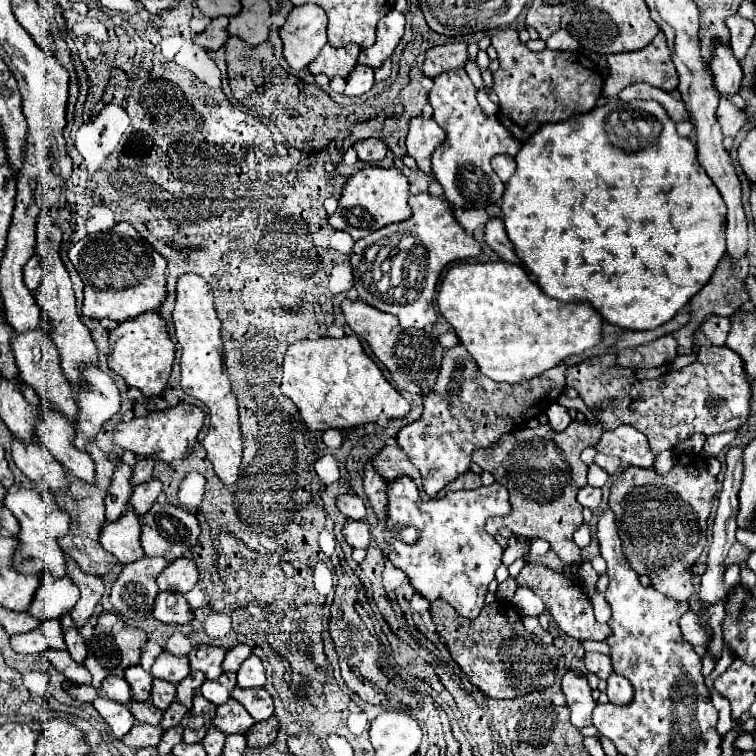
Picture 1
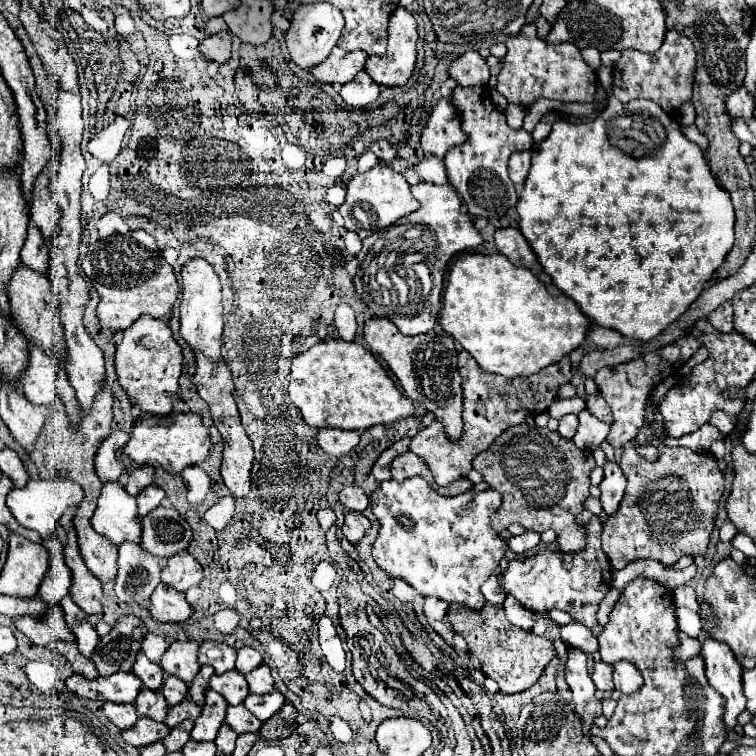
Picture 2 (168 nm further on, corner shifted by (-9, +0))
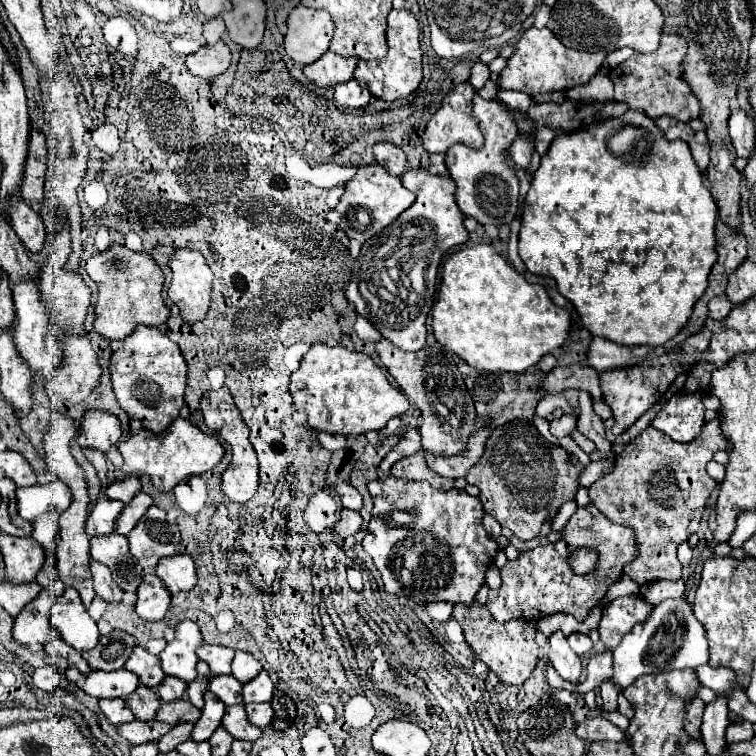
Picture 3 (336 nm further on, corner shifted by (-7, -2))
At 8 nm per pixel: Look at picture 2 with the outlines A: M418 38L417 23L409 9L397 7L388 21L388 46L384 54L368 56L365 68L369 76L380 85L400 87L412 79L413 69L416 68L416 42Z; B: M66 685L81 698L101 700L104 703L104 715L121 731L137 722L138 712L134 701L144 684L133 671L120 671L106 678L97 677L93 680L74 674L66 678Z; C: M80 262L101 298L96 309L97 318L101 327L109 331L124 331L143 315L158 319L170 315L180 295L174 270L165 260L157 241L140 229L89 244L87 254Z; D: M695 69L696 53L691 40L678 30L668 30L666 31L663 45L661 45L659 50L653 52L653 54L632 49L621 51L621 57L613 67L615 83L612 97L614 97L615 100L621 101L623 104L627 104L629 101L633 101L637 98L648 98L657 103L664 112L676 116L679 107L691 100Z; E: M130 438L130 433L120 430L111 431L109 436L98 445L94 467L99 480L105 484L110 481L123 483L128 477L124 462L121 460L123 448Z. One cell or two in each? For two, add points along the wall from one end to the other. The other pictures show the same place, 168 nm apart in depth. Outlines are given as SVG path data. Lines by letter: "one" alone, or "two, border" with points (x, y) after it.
A: one
B: two, border (103, 702), (112, 701), (133, 704)
C: one
D: one
E: one

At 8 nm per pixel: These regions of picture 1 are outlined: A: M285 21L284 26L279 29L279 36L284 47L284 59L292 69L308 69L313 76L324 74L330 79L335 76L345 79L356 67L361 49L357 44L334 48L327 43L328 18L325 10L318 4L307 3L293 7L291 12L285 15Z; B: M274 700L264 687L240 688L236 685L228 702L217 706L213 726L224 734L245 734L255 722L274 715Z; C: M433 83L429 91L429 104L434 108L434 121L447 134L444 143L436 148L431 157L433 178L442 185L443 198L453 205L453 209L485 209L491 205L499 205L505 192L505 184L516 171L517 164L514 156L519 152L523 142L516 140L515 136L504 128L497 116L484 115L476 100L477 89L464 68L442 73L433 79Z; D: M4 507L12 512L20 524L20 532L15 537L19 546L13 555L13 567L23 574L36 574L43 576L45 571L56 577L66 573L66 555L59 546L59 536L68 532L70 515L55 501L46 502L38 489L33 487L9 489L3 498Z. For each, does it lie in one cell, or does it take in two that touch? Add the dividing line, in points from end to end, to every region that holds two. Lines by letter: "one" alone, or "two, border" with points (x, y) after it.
A: two, border (327, 43), (321, 48), (307, 68)
B: two, border (231, 696), (244, 708), (255, 721)
C: two, border (513, 156), (508, 153), (497, 153), (490, 160), (492, 170), (504, 184)
D: one

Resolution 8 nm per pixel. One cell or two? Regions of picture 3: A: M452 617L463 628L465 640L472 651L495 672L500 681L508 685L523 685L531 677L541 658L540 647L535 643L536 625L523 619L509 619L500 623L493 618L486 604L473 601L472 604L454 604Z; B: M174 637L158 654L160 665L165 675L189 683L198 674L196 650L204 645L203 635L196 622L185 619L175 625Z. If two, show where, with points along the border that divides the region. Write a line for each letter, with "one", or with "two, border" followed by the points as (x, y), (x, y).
A: one
B: one

